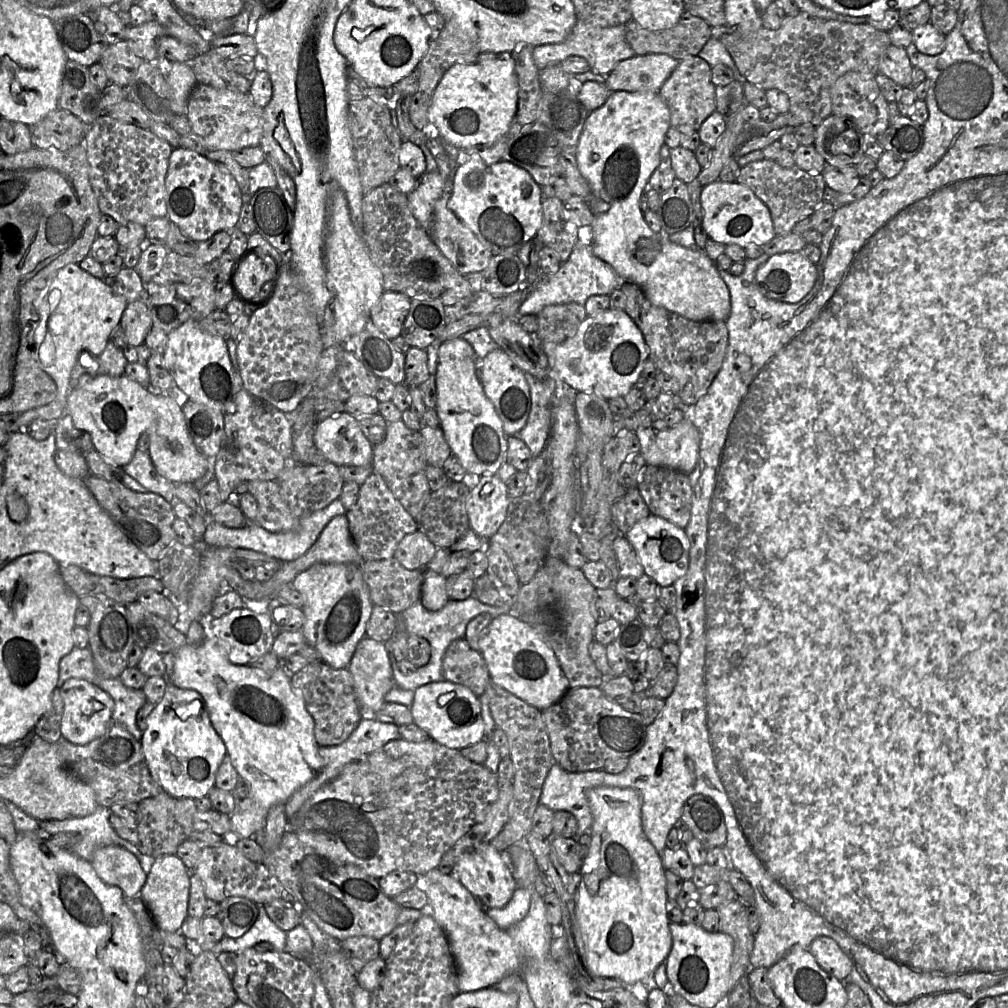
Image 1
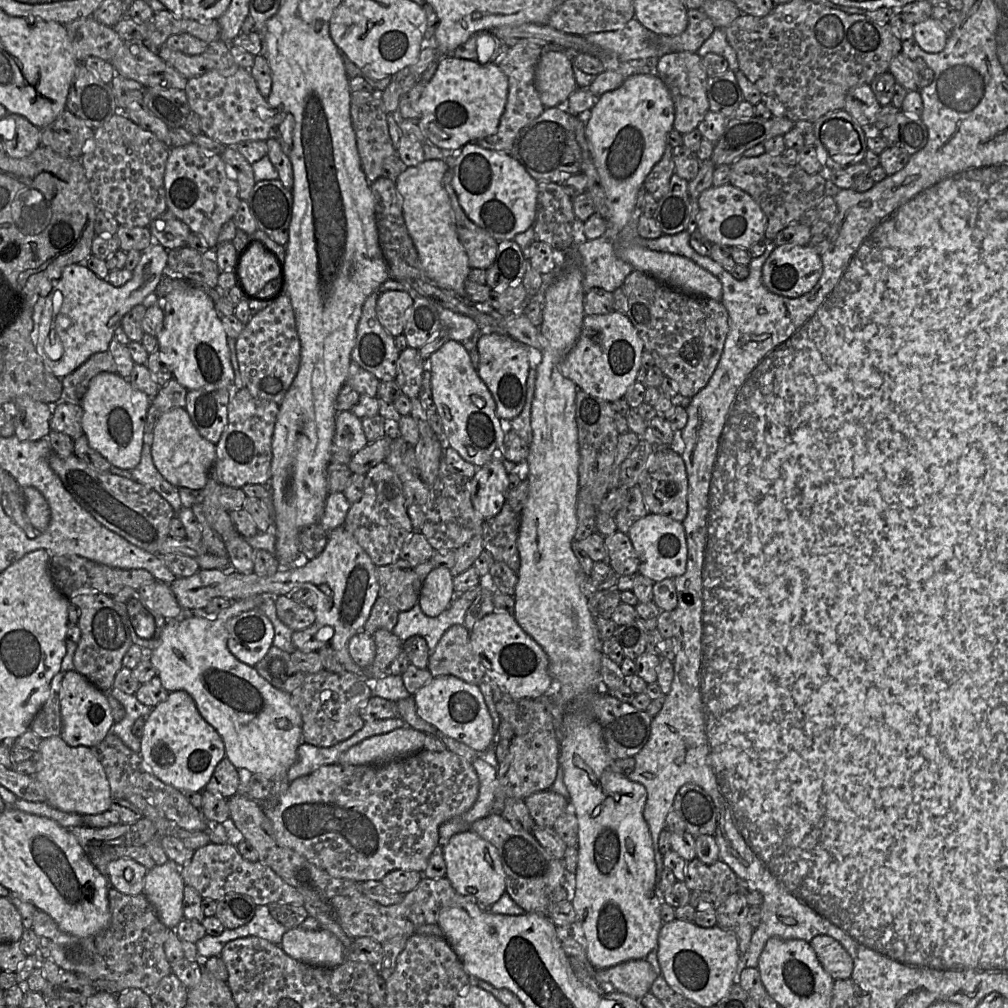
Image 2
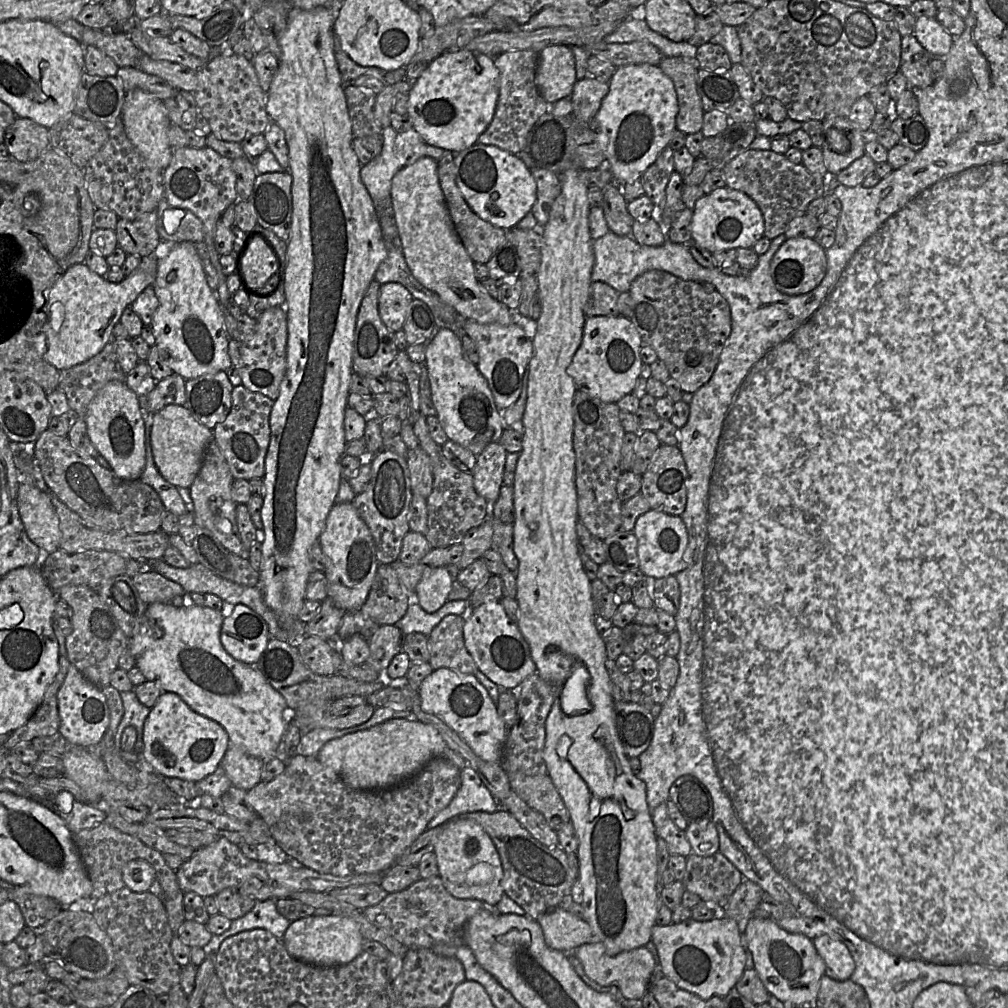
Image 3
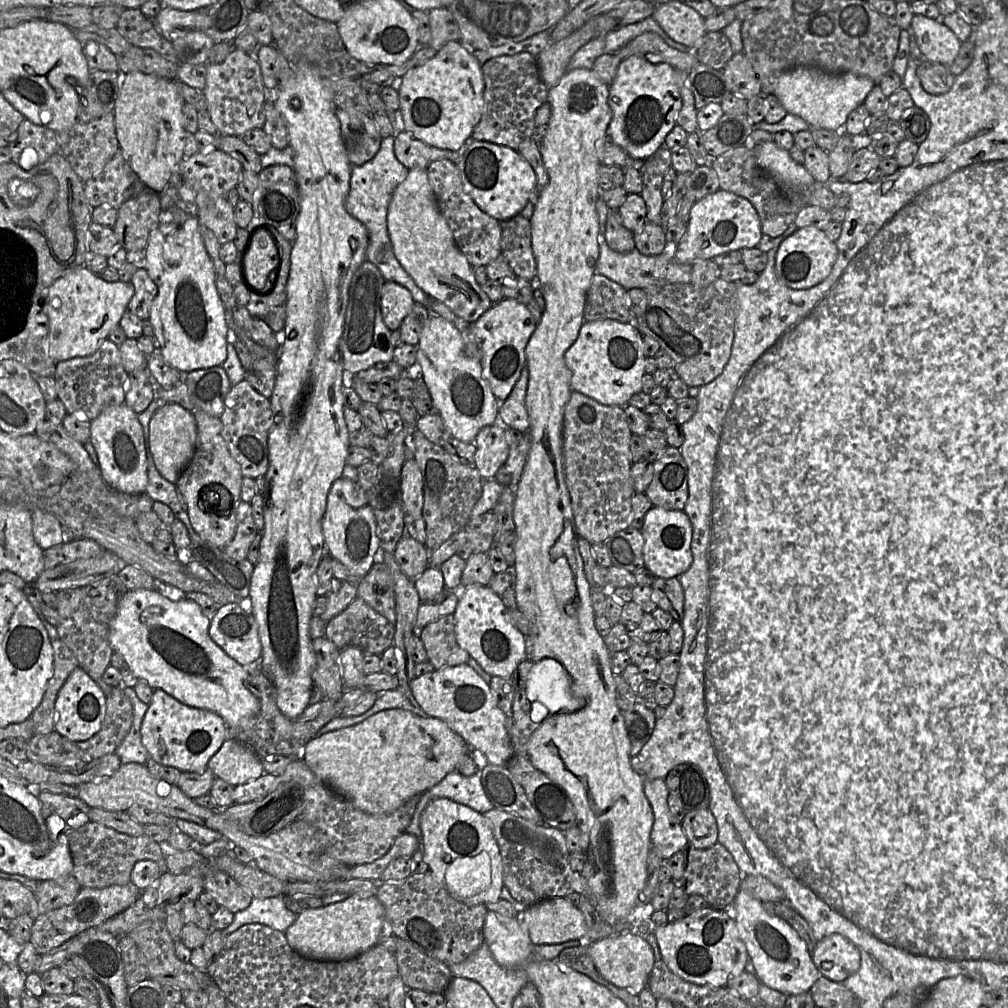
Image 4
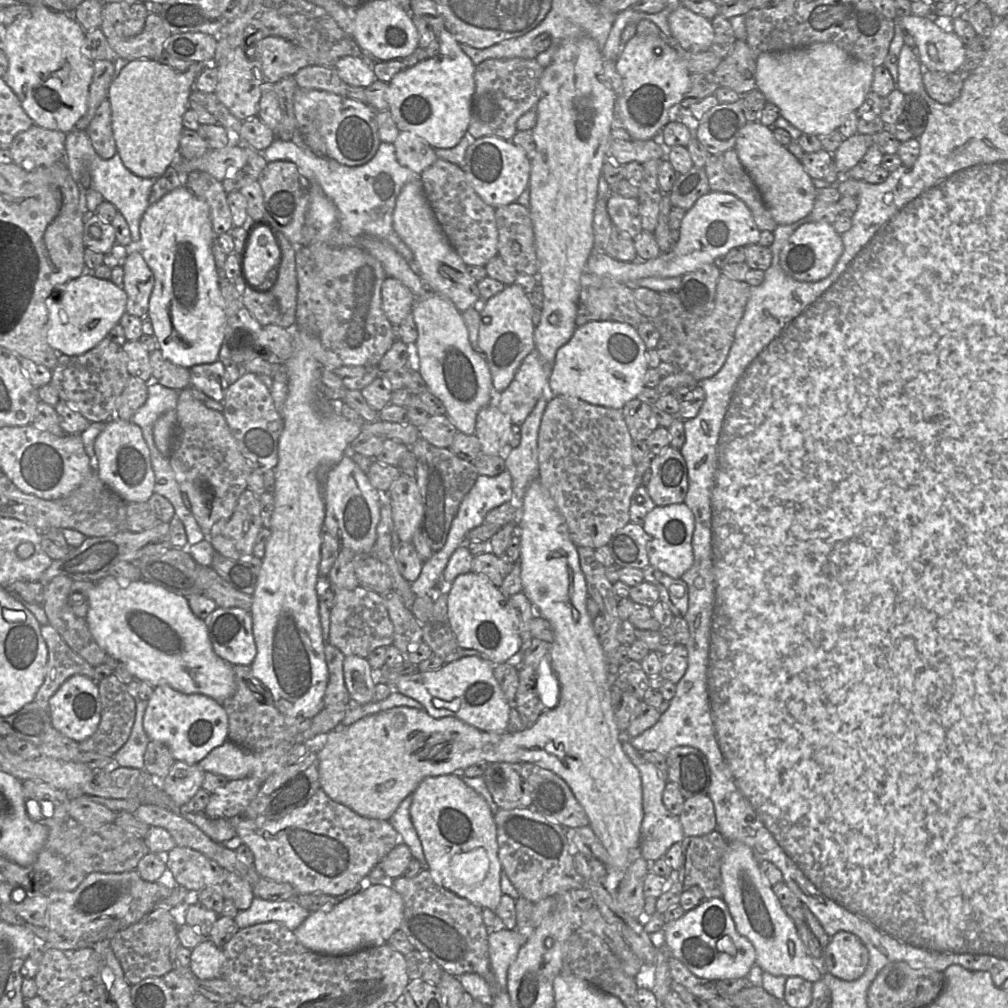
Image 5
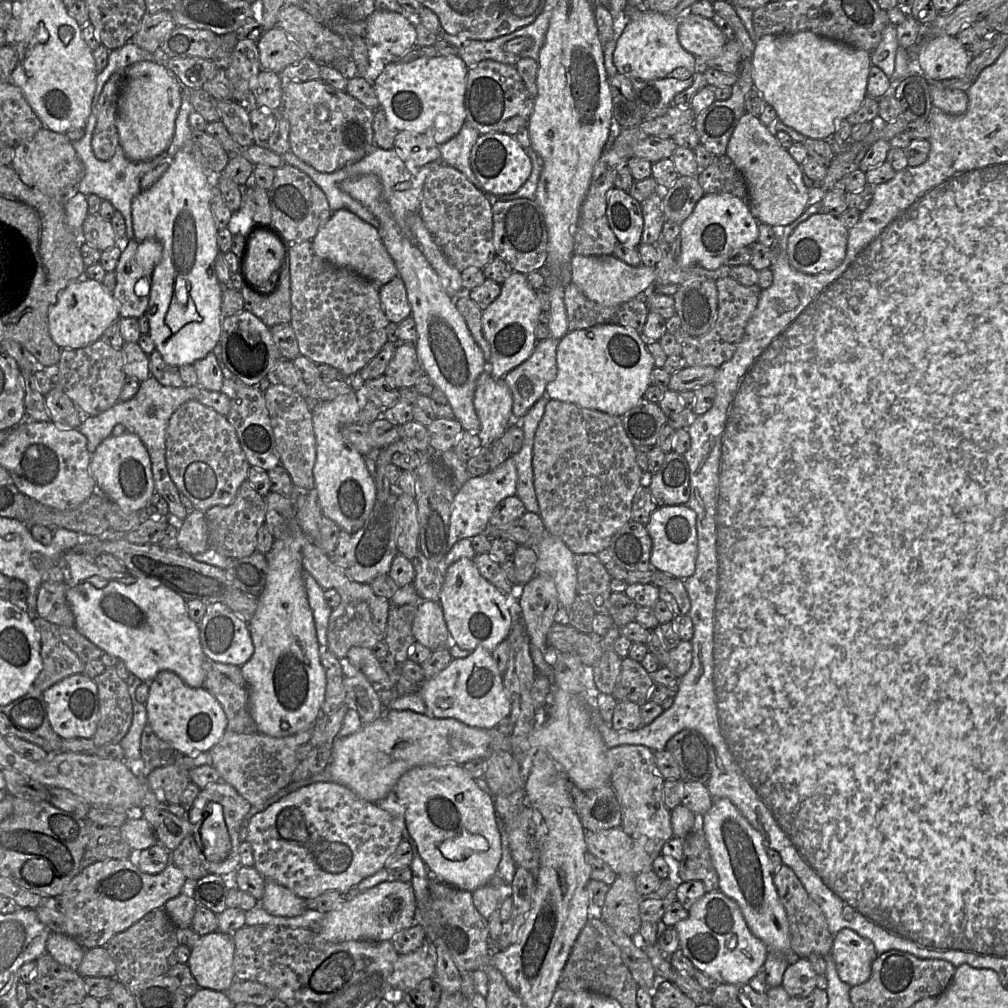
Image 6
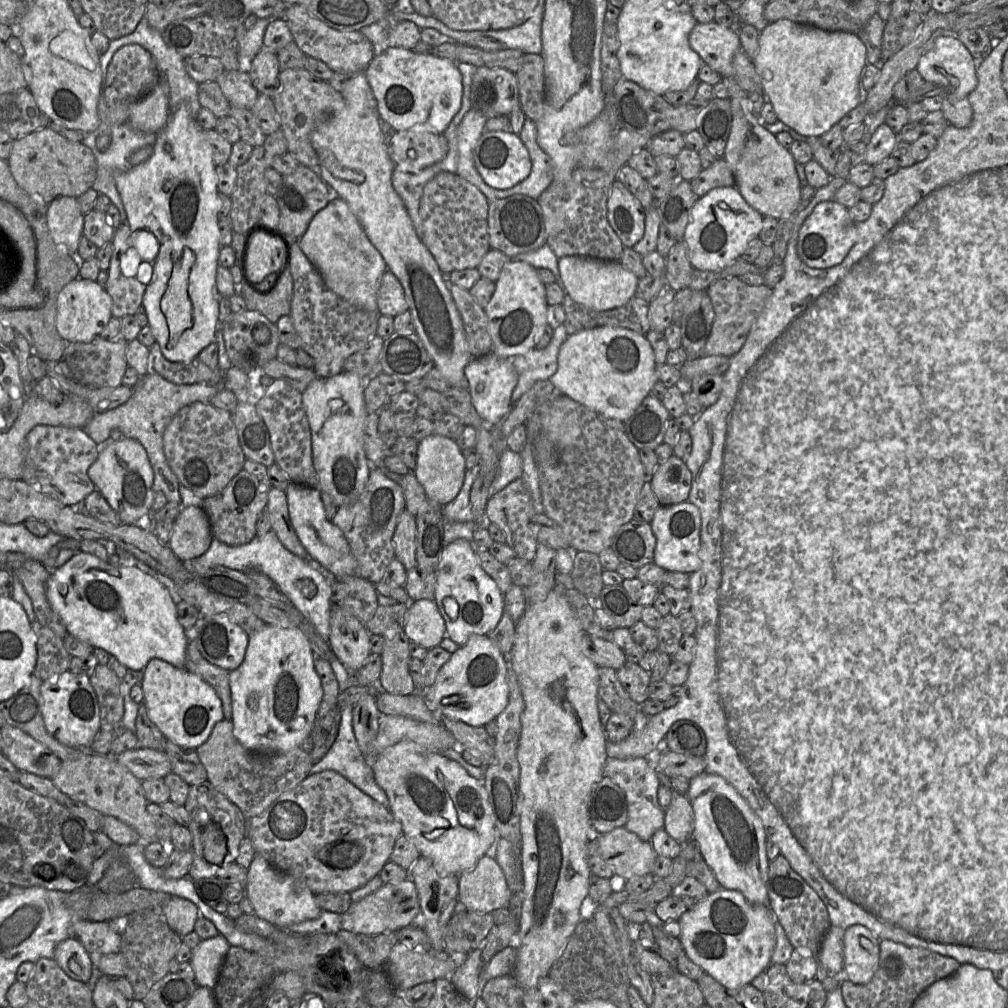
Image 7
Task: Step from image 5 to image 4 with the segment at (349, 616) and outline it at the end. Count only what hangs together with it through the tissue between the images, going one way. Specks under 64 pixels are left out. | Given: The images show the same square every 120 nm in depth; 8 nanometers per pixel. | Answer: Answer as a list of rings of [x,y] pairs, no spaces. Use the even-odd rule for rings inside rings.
[[[359,597],[327,622],[325,632],[326,638],[340,650],[355,646],[364,655],[382,655],[393,645],[394,635],[394,625]]]

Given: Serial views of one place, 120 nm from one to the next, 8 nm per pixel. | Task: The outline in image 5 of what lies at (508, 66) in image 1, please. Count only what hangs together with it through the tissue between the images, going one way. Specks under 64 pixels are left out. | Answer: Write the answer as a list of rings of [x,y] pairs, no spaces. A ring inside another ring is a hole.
[[[447,29],[437,40],[439,53],[397,73],[388,83],[385,99],[400,131],[417,134],[433,148],[450,149],[460,142],[470,123],[476,66]]]

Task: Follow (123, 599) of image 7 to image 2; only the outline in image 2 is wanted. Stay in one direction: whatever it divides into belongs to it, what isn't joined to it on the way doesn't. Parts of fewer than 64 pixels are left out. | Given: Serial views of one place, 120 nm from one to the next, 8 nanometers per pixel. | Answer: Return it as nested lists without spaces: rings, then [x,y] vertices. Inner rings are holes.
[[[257,594],[244,599],[232,600],[232,605],[216,615],[208,613],[207,618],[191,617],[182,620],[168,620],[164,626],[159,644],[149,652],[151,663],[156,669],[163,687],[169,691],[183,690],[195,701],[203,719],[220,735],[225,745],[226,757],[238,769],[246,769],[252,774],[273,778],[286,773],[297,758],[298,746],[302,739],[302,718],[294,706],[291,694],[273,687],[261,677],[255,667],[239,661],[228,649],[228,624],[238,614],[257,609],[267,598],[277,596]]]

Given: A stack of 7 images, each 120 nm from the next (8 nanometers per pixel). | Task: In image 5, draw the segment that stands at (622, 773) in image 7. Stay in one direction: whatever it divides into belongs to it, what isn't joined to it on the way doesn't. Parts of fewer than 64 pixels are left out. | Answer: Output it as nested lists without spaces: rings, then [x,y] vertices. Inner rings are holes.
[[[628,741],[622,742],[622,749],[637,767],[641,776],[644,816],[640,829],[638,851],[645,860],[652,863],[663,858],[673,844],[681,843],[685,834],[679,816],[670,813],[664,806],[663,792],[667,783],[666,778],[661,775],[654,764],[644,759],[641,752],[635,749]]]

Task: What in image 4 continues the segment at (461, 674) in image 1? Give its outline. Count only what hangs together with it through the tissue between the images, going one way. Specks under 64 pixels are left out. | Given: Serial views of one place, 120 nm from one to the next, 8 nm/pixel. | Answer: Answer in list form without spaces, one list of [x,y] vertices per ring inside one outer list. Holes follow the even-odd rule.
[[[453,615],[440,617],[417,632],[420,636],[428,661],[435,670],[467,664],[470,655],[456,641]]]

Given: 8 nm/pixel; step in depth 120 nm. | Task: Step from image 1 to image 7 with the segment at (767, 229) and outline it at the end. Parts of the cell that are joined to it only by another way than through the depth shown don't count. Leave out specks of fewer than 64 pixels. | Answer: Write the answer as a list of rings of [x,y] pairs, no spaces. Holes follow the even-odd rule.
[[[735,186],[715,188],[700,197],[691,210],[683,236],[693,269],[721,270],[738,260],[747,246],[759,238],[763,218],[745,201]],[[565,256],[559,259],[558,282],[574,301],[590,309],[605,311],[624,305],[635,296],[639,278],[627,270],[620,261],[597,258]]]

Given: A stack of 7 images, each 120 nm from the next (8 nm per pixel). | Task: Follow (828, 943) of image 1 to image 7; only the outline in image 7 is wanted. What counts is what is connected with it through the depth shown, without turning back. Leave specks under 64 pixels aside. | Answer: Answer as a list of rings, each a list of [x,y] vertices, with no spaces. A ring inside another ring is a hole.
[[[852,925],[845,930],[843,941],[843,975],[857,985],[869,983],[878,968],[880,940],[866,927]]]

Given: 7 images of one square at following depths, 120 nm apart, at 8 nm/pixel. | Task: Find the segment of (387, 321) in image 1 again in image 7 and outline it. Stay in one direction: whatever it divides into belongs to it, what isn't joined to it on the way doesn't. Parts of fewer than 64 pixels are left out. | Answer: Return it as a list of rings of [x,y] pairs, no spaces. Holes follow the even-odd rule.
[[[386,270],[377,293],[378,312],[395,317],[409,309],[403,287],[398,278]]]

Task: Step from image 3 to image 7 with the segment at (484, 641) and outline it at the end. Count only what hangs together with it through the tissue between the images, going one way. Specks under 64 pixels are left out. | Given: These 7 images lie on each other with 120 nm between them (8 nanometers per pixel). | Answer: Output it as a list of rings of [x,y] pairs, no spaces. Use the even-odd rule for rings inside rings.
[[[466,539],[446,545],[435,571],[434,601],[445,621],[447,635],[458,646],[465,645],[471,635],[488,635],[504,612],[504,594],[482,569],[473,546],[474,542]]]

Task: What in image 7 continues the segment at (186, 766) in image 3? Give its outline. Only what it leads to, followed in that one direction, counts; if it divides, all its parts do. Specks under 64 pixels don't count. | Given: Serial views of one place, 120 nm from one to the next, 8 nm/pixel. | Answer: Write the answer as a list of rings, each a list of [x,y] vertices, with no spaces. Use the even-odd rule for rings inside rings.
[[[153,658],[143,674],[140,685],[148,716],[165,738],[174,744],[183,749],[197,748],[209,738],[215,724],[224,719],[222,702],[215,690],[187,669]]]

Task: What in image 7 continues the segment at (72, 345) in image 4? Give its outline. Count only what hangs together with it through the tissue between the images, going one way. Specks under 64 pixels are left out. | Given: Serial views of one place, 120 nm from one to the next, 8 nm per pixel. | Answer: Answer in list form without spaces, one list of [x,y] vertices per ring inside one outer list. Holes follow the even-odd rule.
[[[76,278],[63,287],[56,304],[56,327],[67,342],[90,342],[108,324],[112,308],[112,298],[96,281]]]

